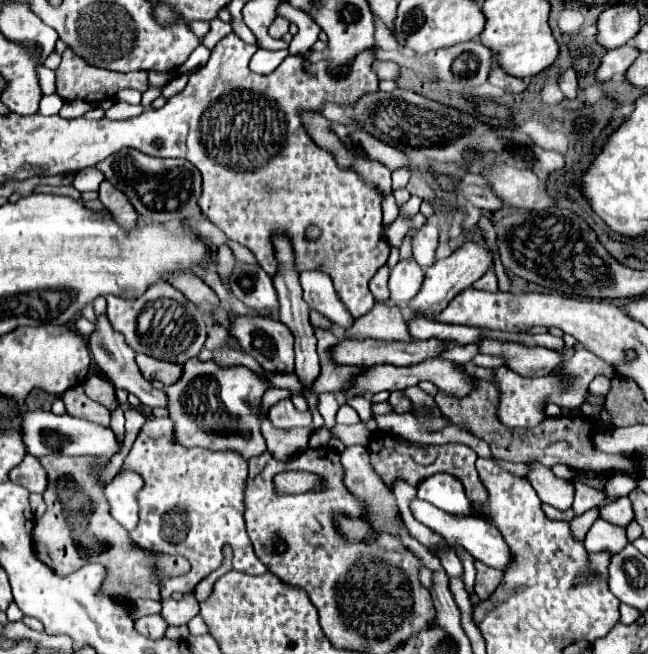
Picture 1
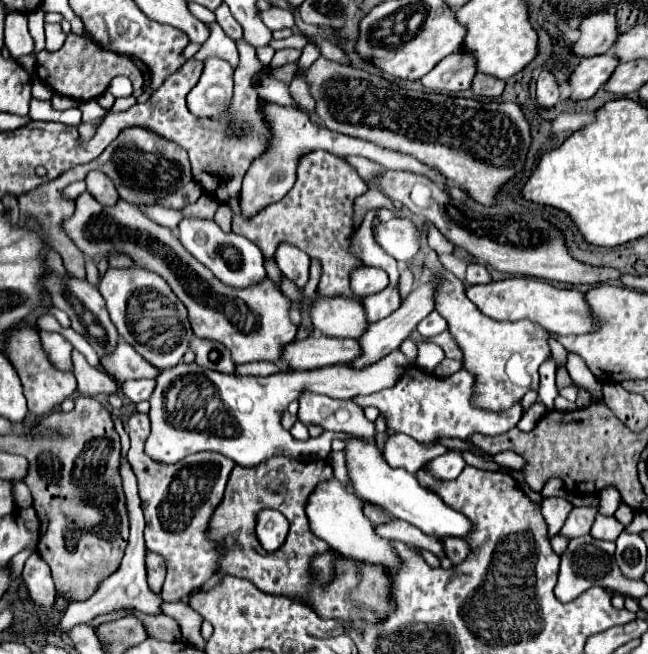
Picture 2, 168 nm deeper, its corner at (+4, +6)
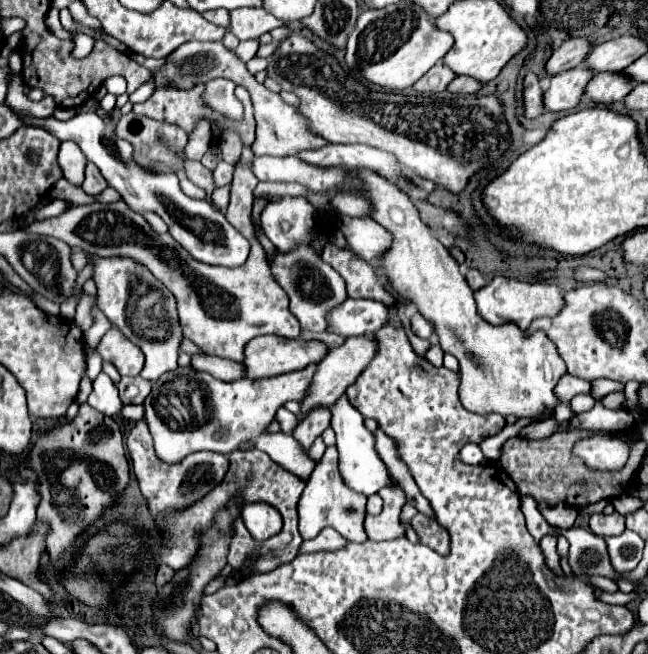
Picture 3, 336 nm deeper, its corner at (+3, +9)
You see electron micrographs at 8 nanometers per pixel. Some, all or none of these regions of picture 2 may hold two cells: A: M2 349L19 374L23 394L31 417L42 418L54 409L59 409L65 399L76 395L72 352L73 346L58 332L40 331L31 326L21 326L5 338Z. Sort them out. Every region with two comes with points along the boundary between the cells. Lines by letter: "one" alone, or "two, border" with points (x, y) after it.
A: two, border (38, 330), (39, 344), (51, 365), (54, 368), (71, 372)

